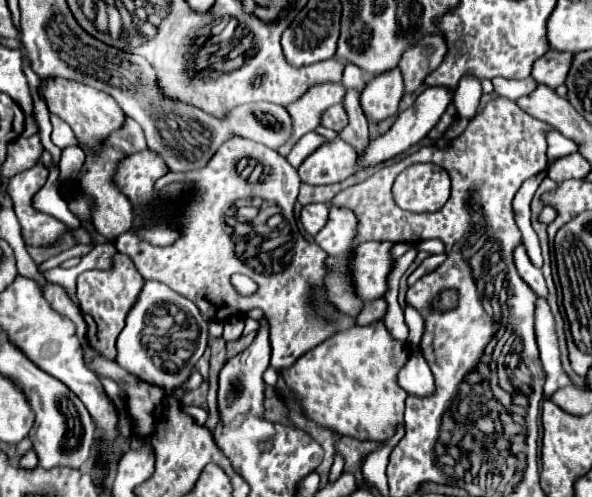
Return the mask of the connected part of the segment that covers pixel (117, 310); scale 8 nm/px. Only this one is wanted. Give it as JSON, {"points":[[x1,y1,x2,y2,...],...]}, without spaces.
{"points":[[116,252,112,258,112,268,108,270,86,270,78,276,78,300,82,316,88,324,88,344,98,350,102,356,114,360,116,358,116,338,124,328,124,320,128,316,128,310,136,304,136,298,140,296,140,290,144,286,144,278,136,270,134,262,126,256]]}

